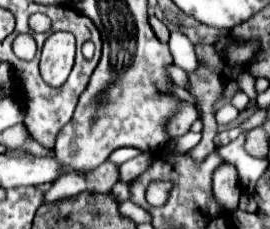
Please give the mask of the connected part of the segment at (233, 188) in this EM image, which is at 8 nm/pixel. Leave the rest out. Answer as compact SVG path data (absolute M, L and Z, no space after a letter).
M225 162L213 172L211 194L221 204L223 210L227 210L227 212L237 210L237 202L241 196L241 182L239 182L237 168L233 164Z

